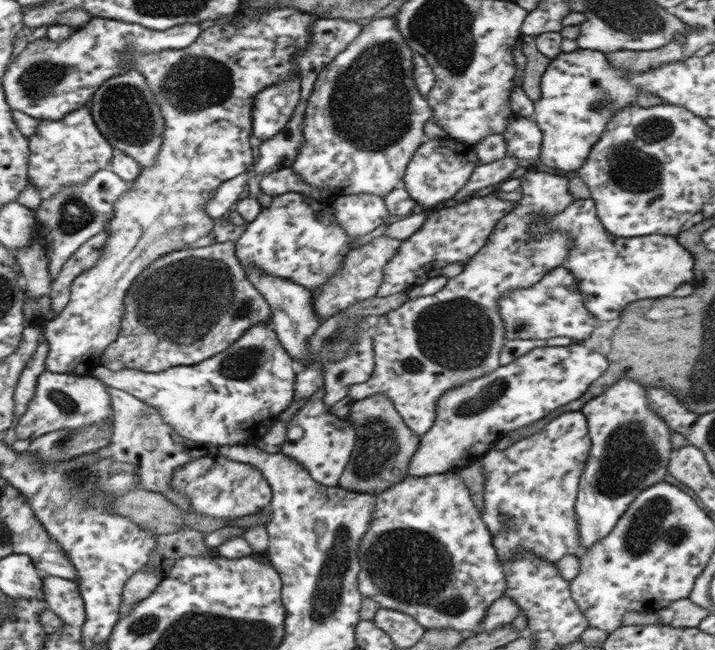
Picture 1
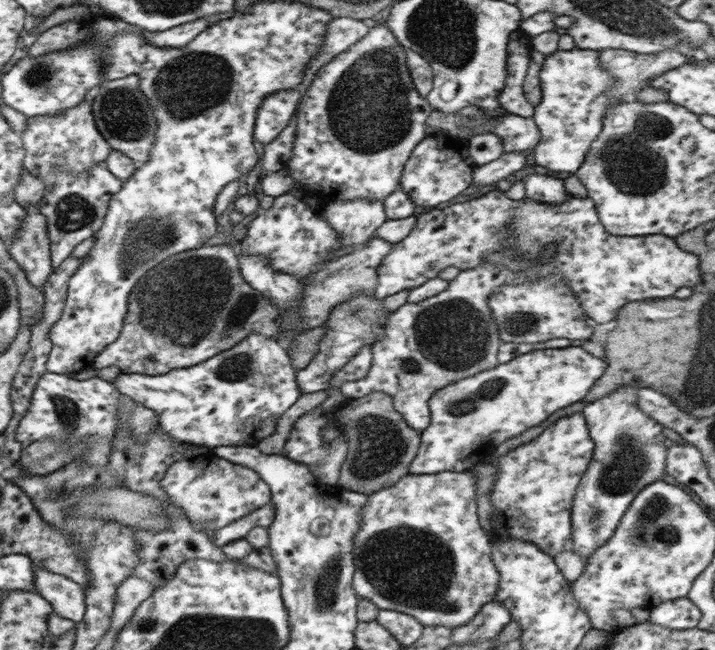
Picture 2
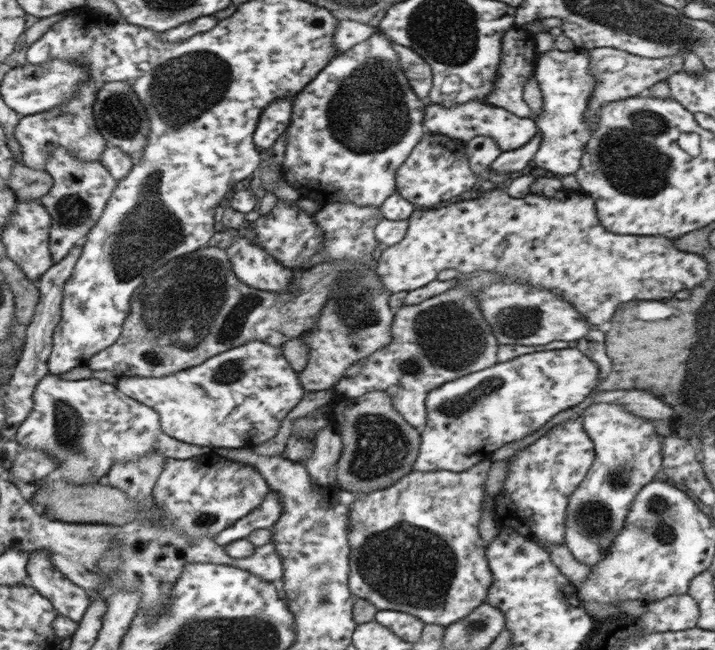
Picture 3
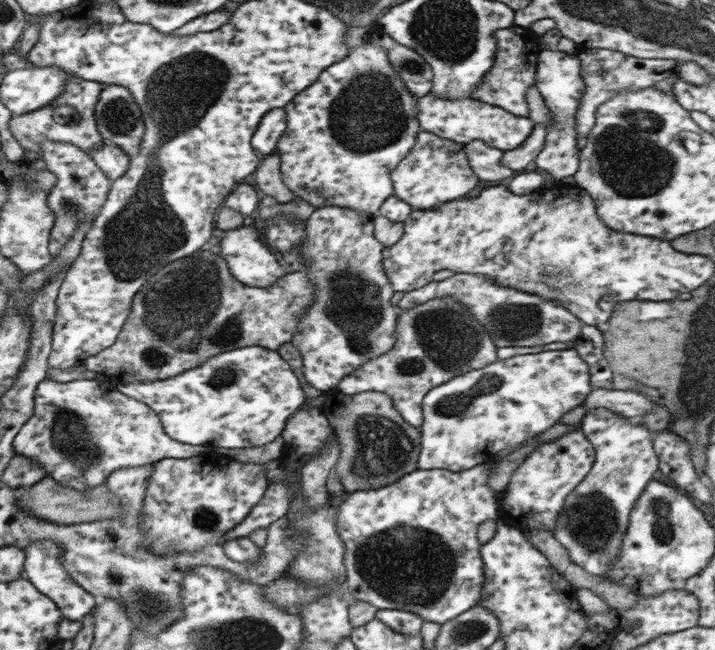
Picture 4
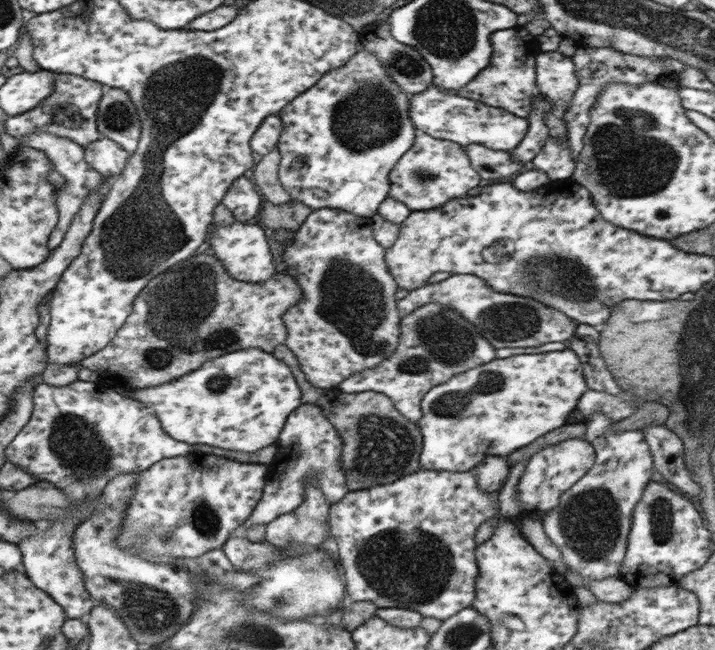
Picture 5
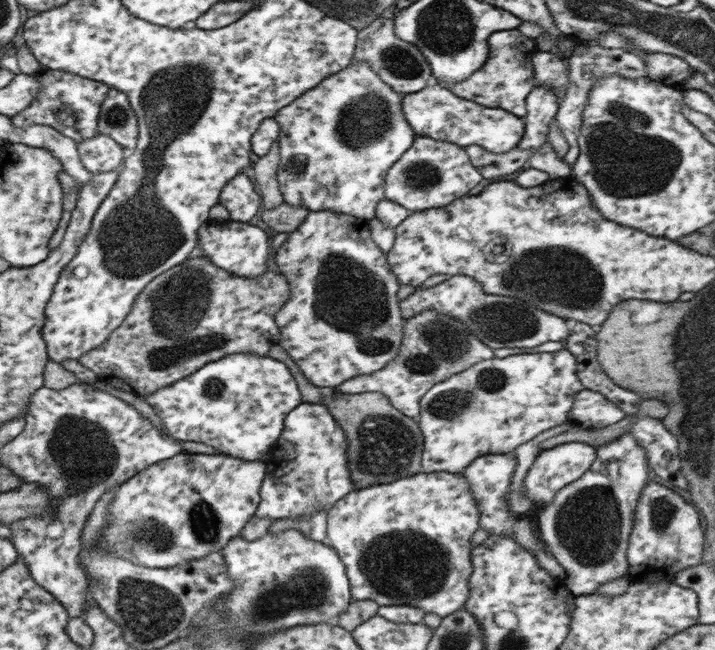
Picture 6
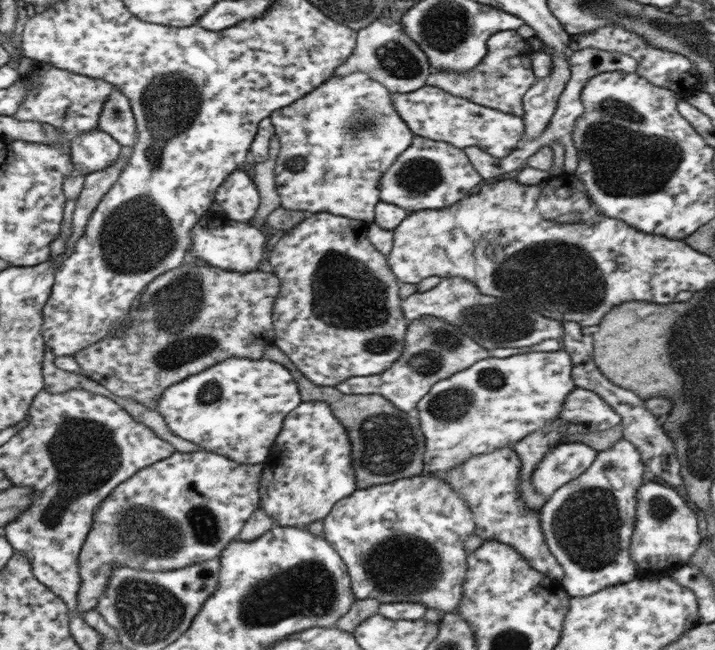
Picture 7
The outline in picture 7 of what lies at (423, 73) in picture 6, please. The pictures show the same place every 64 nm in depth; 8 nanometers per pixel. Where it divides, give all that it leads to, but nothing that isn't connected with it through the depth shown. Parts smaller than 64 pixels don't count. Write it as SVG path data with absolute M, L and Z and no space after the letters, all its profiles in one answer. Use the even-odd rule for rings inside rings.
M378 17L367 27L356 32L354 49L332 72L332 76L347 76L352 72L364 72L371 80L382 84L389 94L404 94L415 92L425 85L431 65L419 46L407 35L403 35L399 24L389 18Z

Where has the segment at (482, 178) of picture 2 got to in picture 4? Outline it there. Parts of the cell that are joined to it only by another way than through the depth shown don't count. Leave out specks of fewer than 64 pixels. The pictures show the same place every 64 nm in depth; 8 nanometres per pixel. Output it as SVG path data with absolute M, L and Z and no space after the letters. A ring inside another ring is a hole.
M534 123L531 132L517 148L504 151L500 163L511 170L529 169L534 156L540 151L544 143L546 128L540 123Z

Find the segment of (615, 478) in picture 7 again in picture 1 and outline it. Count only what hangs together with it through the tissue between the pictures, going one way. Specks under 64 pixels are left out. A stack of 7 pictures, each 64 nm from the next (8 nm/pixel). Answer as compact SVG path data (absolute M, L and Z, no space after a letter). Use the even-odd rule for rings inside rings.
M623 378L623 380L615 382L611 388L607 388L599 396L588 400L580 411L585 417L587 436L591 444L583 471L579 476L574 502L578 548L579 553L583 553L592 544L605 538L611 532L617 519L625 513L639 492L652 484L663 481L672 445L670 428L648 407L648 402L645 400L645 388L641 388L633 380Z

